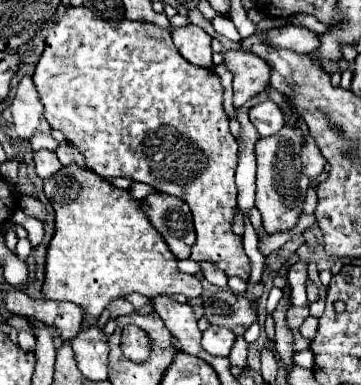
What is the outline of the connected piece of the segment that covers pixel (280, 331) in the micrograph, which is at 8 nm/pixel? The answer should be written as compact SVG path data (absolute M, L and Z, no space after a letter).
M289 287L283 289L285 295L279 301L277 309L273 311L273 319L275 319L275 351L279 355L279 359L285 363L285 369L291 369L291 359L293 359L293 345L291 345L291 335L289 329L285 327L285 311L289 307Z

